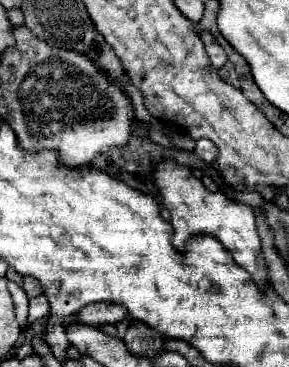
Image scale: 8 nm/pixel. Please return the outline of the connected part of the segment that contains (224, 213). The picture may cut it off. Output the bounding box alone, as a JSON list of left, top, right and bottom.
[155,160,271,290]

